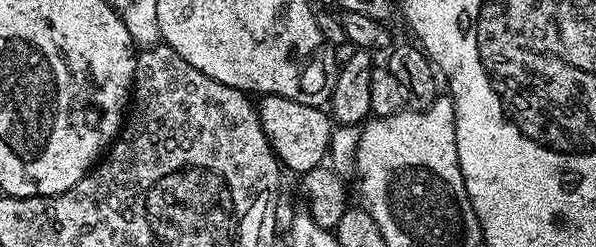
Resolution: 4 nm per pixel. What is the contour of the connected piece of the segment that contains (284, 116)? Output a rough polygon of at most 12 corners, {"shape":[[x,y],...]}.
{"shape":[[265,96],[261,125],[280,163],[304,174],[329,155],[330,113]]}

